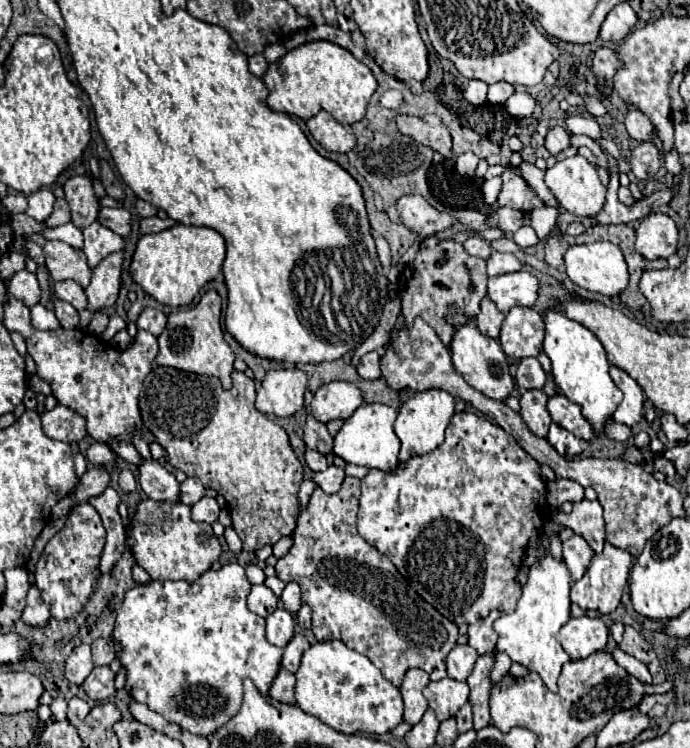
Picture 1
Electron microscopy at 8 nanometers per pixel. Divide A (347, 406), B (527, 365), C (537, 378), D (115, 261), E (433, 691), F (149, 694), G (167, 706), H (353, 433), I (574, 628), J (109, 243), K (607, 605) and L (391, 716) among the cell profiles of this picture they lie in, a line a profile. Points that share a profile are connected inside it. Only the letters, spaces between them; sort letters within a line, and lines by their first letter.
A
B C
D
E
F G
H
I
J
K
L

